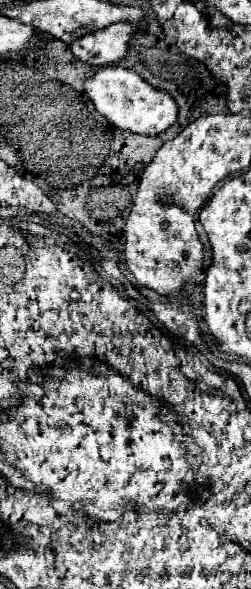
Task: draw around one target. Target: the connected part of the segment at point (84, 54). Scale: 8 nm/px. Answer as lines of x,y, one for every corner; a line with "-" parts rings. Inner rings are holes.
113,23
105,27
105,31
91,31
89,35
81,35
81,39
69,43
69,51
89,63
93,67
111,65
125,57
129,41
137,35
137,27
133,23

